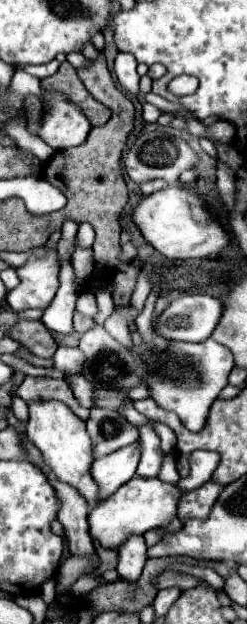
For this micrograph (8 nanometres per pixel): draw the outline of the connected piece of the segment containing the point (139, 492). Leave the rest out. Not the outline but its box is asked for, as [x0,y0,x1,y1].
[89,477,183,547]

